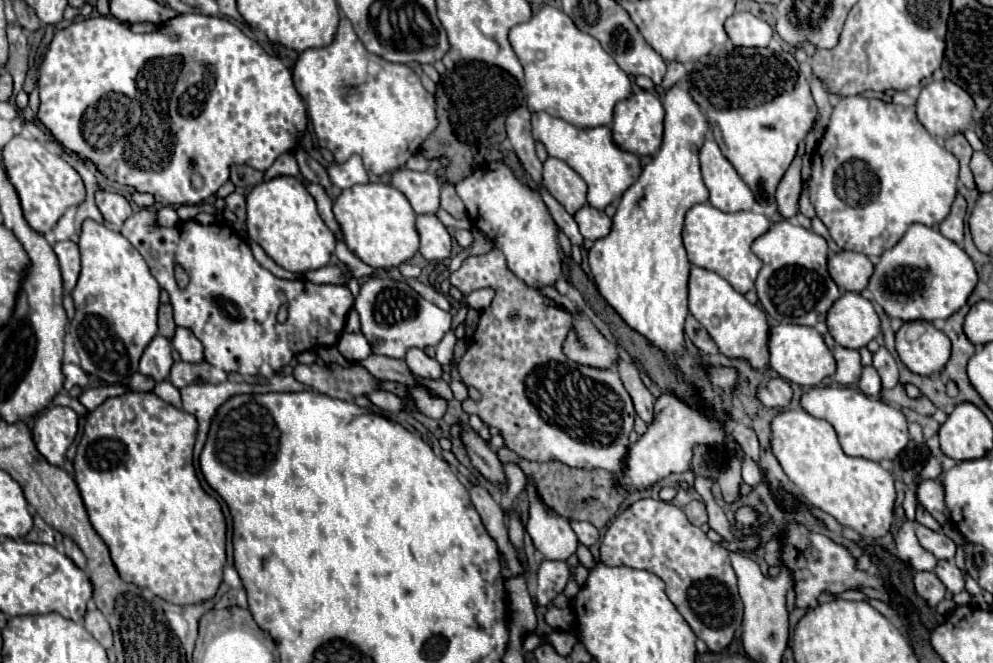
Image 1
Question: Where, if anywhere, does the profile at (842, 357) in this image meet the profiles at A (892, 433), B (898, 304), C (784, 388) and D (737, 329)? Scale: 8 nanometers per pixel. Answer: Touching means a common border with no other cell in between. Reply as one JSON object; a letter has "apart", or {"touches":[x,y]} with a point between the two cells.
{"A":{"touches":[845,385]},"B":"apart","C":"apart","D":"apart"}

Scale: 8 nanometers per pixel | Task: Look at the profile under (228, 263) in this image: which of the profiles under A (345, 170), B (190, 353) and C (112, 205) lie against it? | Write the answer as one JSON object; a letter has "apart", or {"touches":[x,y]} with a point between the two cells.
{"A":"apart","B":{"touches":[195,337]},"C":{"touches":[124,221]}}

